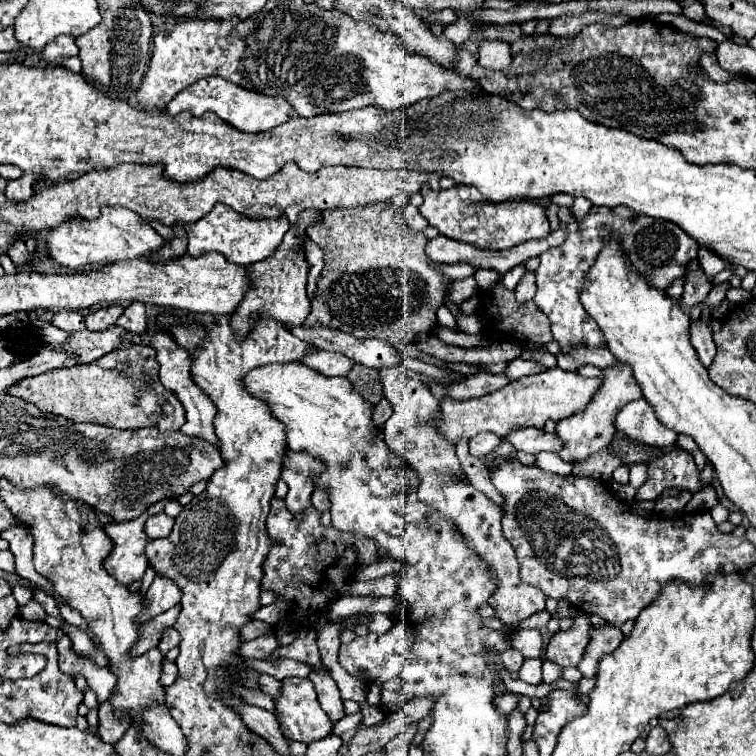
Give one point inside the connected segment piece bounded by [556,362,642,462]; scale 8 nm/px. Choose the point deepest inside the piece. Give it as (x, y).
(586, 433)

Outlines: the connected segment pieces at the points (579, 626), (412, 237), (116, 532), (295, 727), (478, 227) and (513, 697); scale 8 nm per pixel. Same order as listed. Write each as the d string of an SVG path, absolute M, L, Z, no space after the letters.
M576 612L572 616L574 628L568 632L556 632L546 648L546 658L560 666L578 666L582 660L584 648L590 640L590 618L584 612Z
M376 202L374 206L356 206L346 210L326 210L322 224L308 228L310 238L324 252L324 268L318 276L318 288L312 298L312 312L306 318L306 326L328 326L342 332L350 332L358 338L378 338L388 344L410 342L420 332L430 332L436 326L436 310L444 302L446 278L438 270L426 252L426 236L422 232L408 230L392 208L392 202Z
M156 502L154 506L148 506L138 518L128 520L128 522L114 522L114 524L106 524L106 536L110 536L110 540L114 542L114 548L110 550L110 554L104 558L104 566L106 572L112 574L118 584L122 586L130 586L136 580L142 580L146 568L148 568L148 560L146 560L146 534L144 534L144 522L156 514L164 510L166 502Z
M286 678L280 684L282 684L280 686L282 694L280 694L280 698L274 700L274 704L276 704L276 720L282 728L284 738L286 740L298 740L304 744L326 738L332 732L332 722L326 716L326 712L320 708L312 682L302 680L302 678Z
M430 186L420 190L424 202L420 206L420 214L428 220L430 226L438 228L446 238L472 244L476 248L488 250L508 250L532 238L546 238L550 234L550 222L540 204L528 200L510 200L510 202L486 202L482 196L470 194L469 188L450 188L434 192Z
M502 694L502 696L494 698L494 706L498 706L500 714L510 714L516 708L518 698L520 698L518 694Z

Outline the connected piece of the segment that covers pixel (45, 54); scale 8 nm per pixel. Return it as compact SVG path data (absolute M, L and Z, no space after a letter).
M62 34L62 38L54 38L54 42L42 50L42 60L50 64L62 64L70 56L78 56L78 46L74 44L74 38L66 34Z

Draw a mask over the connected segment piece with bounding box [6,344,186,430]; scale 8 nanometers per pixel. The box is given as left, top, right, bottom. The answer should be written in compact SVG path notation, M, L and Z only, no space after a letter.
M122 346L92 364L50 370L38 376L22 378L6 394L38 406L42 412L64 416L72 422L94 422L100 426L134 430L156 426L158 430L178 430L186 418L184 408L170 390L158 380L156 352L150 346Z

